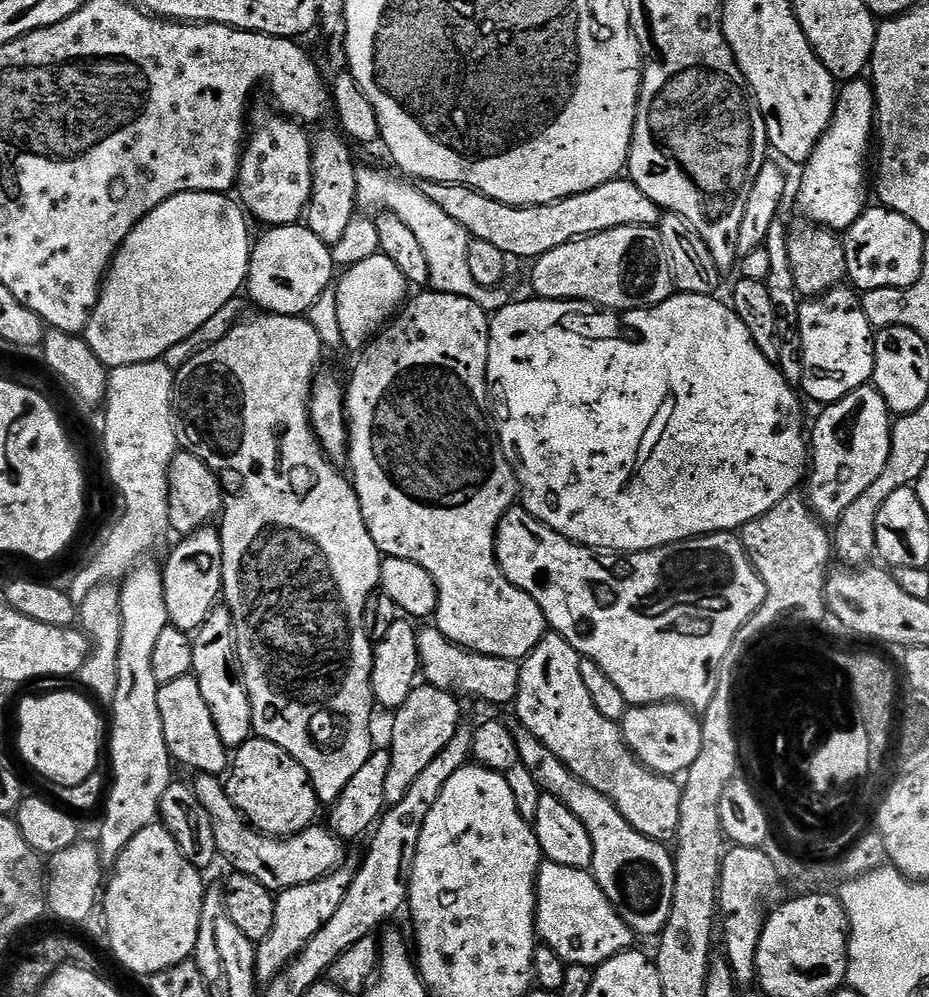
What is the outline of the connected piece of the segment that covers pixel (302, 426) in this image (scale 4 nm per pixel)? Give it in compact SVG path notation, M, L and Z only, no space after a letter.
M256 314L249 320L232 328L221 340L213 342L209 348L192 356L174 372L172 381L172 411L178 444L183 451L198 457L202 463L220 479L224 493L222 519L218 524L220 541L222 542L222 593L223 607L228 609L232 619L232 629L236 635L236 657L240 663L246 694L253 707L252 731L259 739L274 742L274 746L282 746L290 758L294 758L306 770L310 782L316 791L317 801L321 805L331 806L346 790L346 782L358 774L358 769L366 763L374 751L372 745L372 650L373 641L363 630L363 610L367 599L380 586L380 561L382 554L370 538L370 530L366 530L366 522L362 518L360 503L356 490L347 475L331 463L320 448L308 419L308 404L311 398L312 383L318 375L320 355L326 352L326 345L320 339L318 330L304 316L273 316Z

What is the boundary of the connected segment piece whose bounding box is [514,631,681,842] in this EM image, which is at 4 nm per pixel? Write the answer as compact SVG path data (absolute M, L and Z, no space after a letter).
M549 631L543 640L529 656L525 656L520 664L520 689L514 701L519 727L530 730L534 738L538 738L565 766L570 769L586 786L590 786L610 800L643 836L649 836L652 840L668 842L673 839L680 825L680 790L681 785L673 777L659 776L656 772L649 771L636 759L624 741L624 733L621 732L619 723L610 718L602 718L590 702L590 693L586 685L582 683L582 670L579 652L570 646L558 635Z

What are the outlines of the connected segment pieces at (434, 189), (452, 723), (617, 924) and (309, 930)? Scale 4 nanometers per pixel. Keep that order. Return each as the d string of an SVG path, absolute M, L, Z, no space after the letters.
M617 178L598 186L589 192L574 194L570 198L556 200L552 204L531 204L528 208L515 208L513 204L503 204L494 198L486 198L480 192L461 184L439 184L429 180L419 181L420 192L434 202L443 213L454 218L473 240L490 242L498 246L505 257L521 256L527 262L558 246L566 246L571 240L593 236L595 232L614 230L622 226L651 228L659 225L662 210L631 178Z
M417 686L412 689L410 698L395 709L392 720L392 745L390 745L390 770L386 773L385 805L391 806L406 798L406 790L414 786L414 778L442 754L446 742L454 738L454 734L462 726L460 720L461 701L455 695L449 694L431 686Z
M551 862L541 863L536 875L536 934L546 947L558 954L558 958L563 960L565 965L577 964L593 970L614 958L619 952L629 951L633 947L632 940L634 941L630 926L622 922L606 894L602 894L591 871Z
M348 866L335 868L329 876L318 878L314 882L306 882L302 886L288 888L276 896L274 906L274 924L270 926L270 934L255 945L257 981L272 980L291 960L330 922L330 917L342 906L342 898L346 898L346 890L350 886L353 869Z

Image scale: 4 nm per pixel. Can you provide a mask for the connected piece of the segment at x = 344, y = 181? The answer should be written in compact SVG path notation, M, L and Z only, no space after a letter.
M324 128L321 132L312 132L312 193L308 199L306 209L306 227L322 238L326 245L333 246L341 241L346 226L358 215L356 206L356 191L358 182L356 173L358 164L352 161L352 154L348 150L349 145L339 131Z

